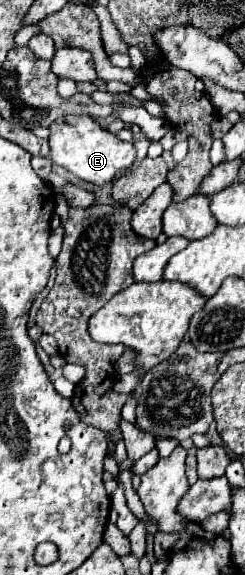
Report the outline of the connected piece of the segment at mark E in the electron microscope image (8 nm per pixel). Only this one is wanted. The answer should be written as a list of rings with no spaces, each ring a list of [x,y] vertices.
[[[62,116],[50,124],[50,158],[54,164],[70,170],[80,180],[104,186],[116,178],[120,172],[128,172],[136,160],[136,150],[130,142],[118,140],[106,128],[102,128],[90,116]]]

